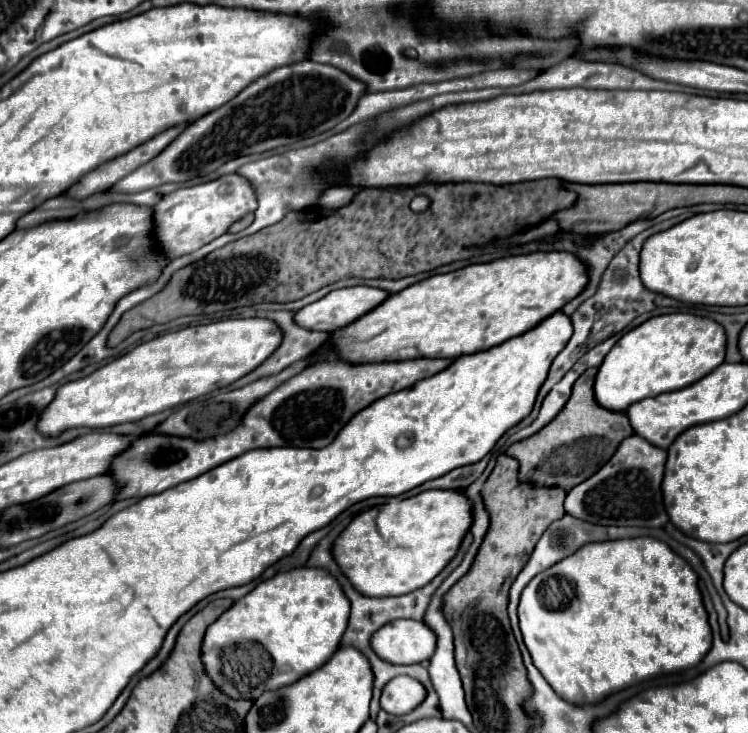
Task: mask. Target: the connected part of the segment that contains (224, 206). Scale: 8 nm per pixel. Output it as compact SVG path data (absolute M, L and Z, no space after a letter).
M239 173L223 175L219 179L177 189L165 195L155 205L155 239L167 251L167 255L175 259L207 245L215 237L223 235L231 223L245 217L247 213L253 213L255 209L257 197L253 183Z

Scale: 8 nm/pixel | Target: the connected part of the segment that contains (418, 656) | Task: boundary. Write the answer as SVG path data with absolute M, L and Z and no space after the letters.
M397 619L373 633L373 651L393 665L427 661L435 653L435 633L421 621Z

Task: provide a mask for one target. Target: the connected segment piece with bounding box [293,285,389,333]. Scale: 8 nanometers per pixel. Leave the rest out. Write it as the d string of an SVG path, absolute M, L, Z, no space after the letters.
M363 285L337 289L323 299L299 309L293 321L299 327L329 333L353 323L355 319L377 307L381 301L385 301L387 295L387 291Z

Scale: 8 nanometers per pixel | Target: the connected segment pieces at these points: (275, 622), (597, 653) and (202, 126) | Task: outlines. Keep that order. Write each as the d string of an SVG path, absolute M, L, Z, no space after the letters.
M299 567L287 573L279 573L267 581L261 581L251 593L235 601L203 637L201 661L211 681L233 699L257 701L265 691L277 691L285 685L293 685L301 677L317 671L339 649L339 641L345 633L349 619L349 599L343 595L339 583L323 569Z
M635 537L635 539L617 539L617 541L601 541L601 543L589 543L583 545L579 551L573 555L565 557L563 561L555 563L547 571L535 575L531 583L523 589L521 593L521 603L519 603L519 623L521 623L521 633L525 639L525 645L533 657L535 667L541 671L541 675L557 689L559 697L565 697L571 705L597 705L597 701L607 699L609 695L623 691L625 687L633 687L641 681L647 681L651 677L657 677L661 673L675 673L689 669L697 663L703 661L703 657L711 649L711 627L707 623L707 611L703 607L701 591L697 587L697 575L691 569L691 565L673 553L669 545L661 543L659 539L653 537Z
M303 61L275 69L253 81L221 109L193 121L155 159L117 181L113 191L135 193L171 181L183 183L195 175L211 173L235 157L265 153L319 135L347 119L365 93L367 89L363 81L341 73L341 69L333 69L333 65Z

